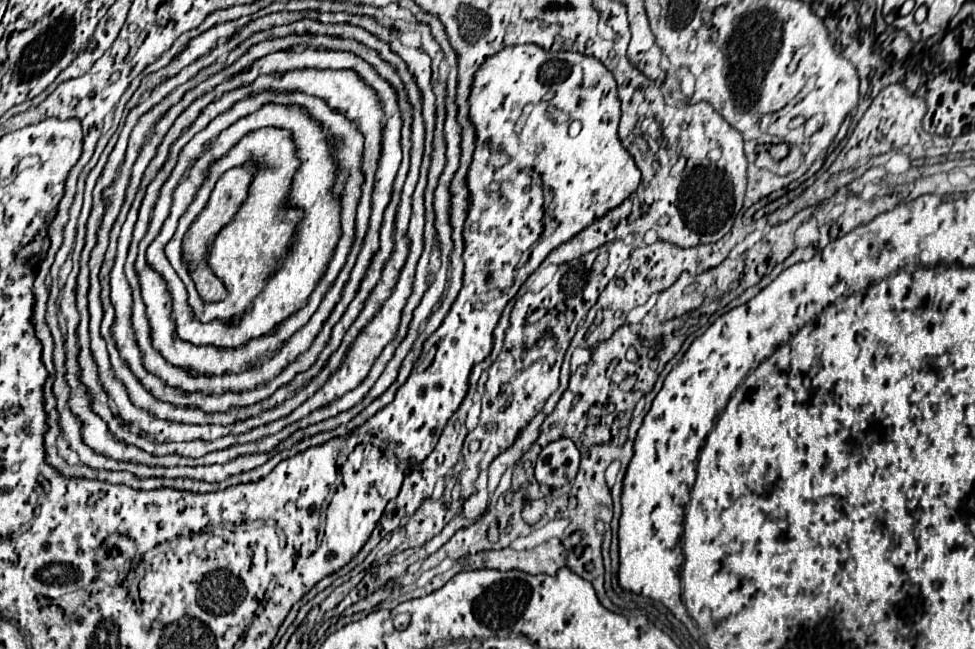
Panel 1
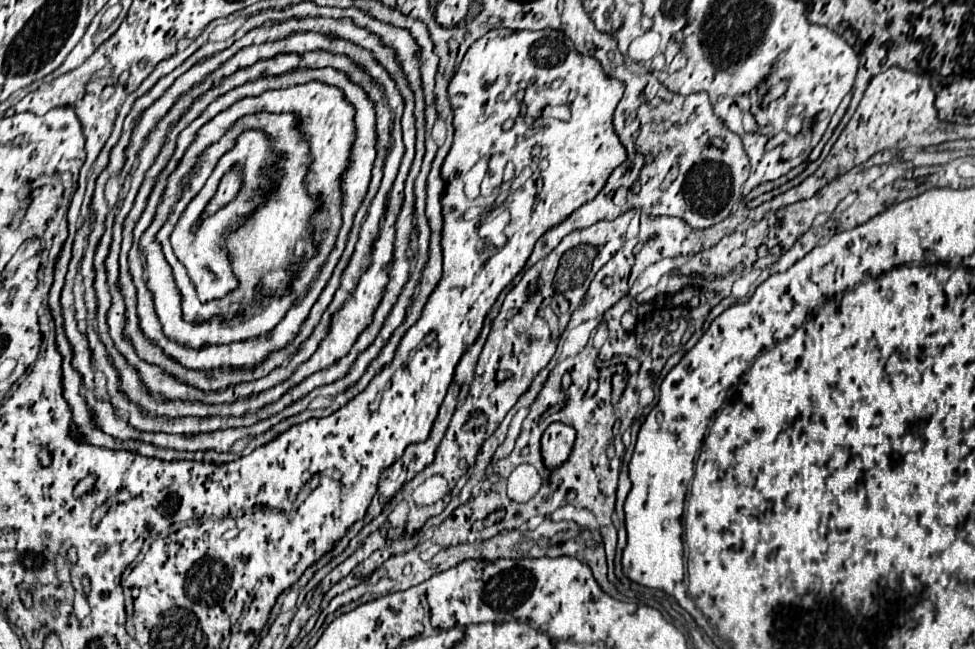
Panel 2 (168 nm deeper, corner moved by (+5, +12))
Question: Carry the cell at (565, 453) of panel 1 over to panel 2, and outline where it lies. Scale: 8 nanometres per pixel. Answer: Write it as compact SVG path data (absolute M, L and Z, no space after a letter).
M552 423L542 437L542 457L546 467L554 469L568 459L568 451L572 449L574 429L564 423Z

